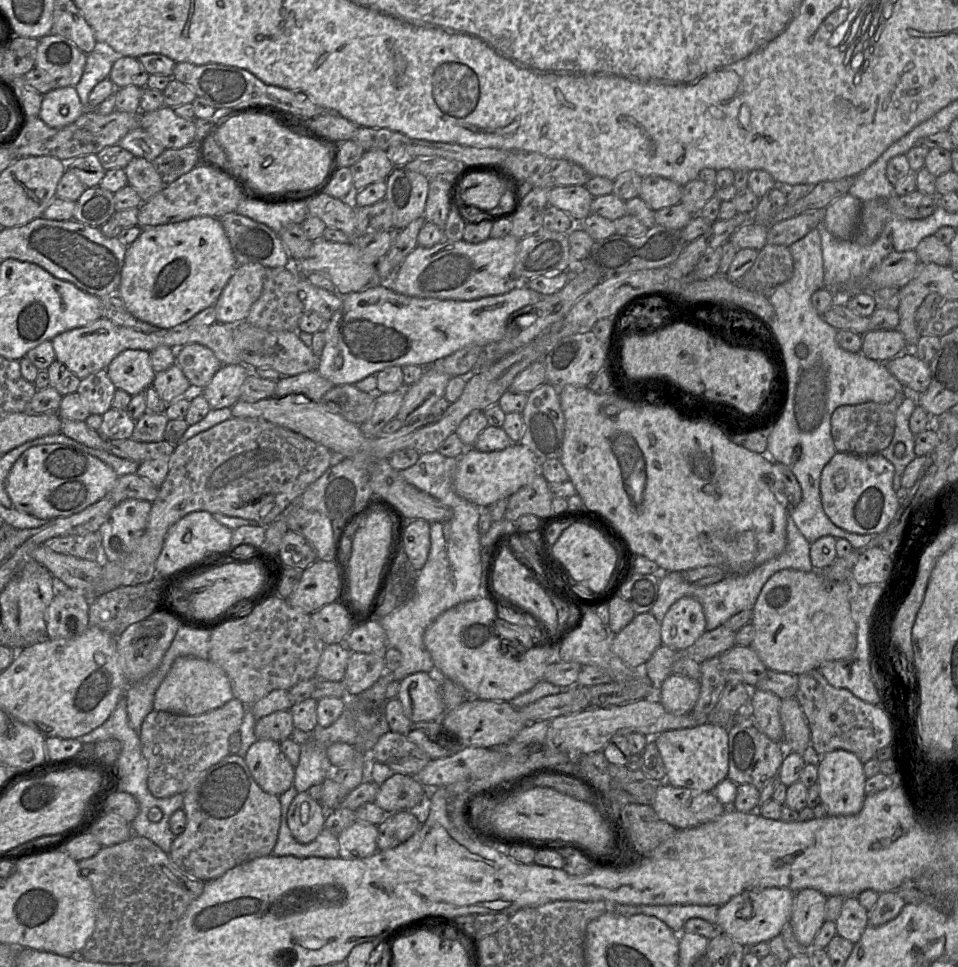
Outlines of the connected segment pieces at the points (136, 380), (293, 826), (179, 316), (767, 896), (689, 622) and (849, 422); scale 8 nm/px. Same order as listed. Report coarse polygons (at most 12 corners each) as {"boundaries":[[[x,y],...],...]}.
{"boundaries":[[[122,351],[106,370],[115,387],[145,392],[156,374],[150,352]],[[305,792],[291,802],[287,824],[302,844],[325,827],[327,810]],[[217,217],[142,228],[117,293],[173,328],[237,266]],[[747,889],[719,907],[718,932],[744,947],[789,922],[795,892]],[[688,596],[661,621],[662,644],[677,651],[705,631],[703,607]],[[905,395],[837,407],[837,452],[874,455],[891,442]]]}

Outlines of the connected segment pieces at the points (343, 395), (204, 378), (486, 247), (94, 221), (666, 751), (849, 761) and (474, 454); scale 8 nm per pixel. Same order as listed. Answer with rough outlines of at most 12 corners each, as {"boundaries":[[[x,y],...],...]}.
{"boundaries":[[[342,384],[321,402],[330,412],[360,425],[371,416],[377,389]],[[188,343],[176,363],[194,391],[223,365],[210,348]],[[520,240],[418,245],[387,284],[469,301],[521,284]],[[86,187],[73,219],[101,227],[115,211],[114,193]],[[728,727],[652,739],[665,783],[712,792],[729,769]],[[834,750],[818,764],[820,801],[828,816],[860,812],[863,764]],[[520,443],[492,452],[466,448],[453,488],[489,507],[540,473]]]}

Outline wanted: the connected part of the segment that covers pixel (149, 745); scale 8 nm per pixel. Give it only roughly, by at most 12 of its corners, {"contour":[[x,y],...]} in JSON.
{"contour":[[246,705],[151,711],[139,738],[157,798],[230,755]]}

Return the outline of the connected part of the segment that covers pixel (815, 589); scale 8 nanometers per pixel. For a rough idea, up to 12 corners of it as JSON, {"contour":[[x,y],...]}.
{"contour":[[783,569],[753,607],[768,670],[856,649],[849,581]]}

